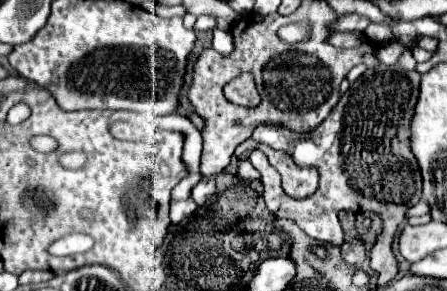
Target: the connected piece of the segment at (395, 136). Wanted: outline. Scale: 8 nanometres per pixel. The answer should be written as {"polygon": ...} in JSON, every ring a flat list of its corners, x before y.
{"polygon":[[386,65,368,69,350,85,332,113,310,133,310,137,302,137,302,145,298,145,298,153,310,153,310,161,298,161,298,157,294,157,294,163,316,167,320,173,316,193,296,201,282,191,278,177,262,177,262,197,266,207,276,217,294,221,317,242,339,247,344,243,344,233,336,217,338,211,374,211,388,227,386,257,394,257,392,241,398,223,404,221,406,209,416,205,422,195,420,167,408,145,410,119,418,101,418,85,418,71]]}

